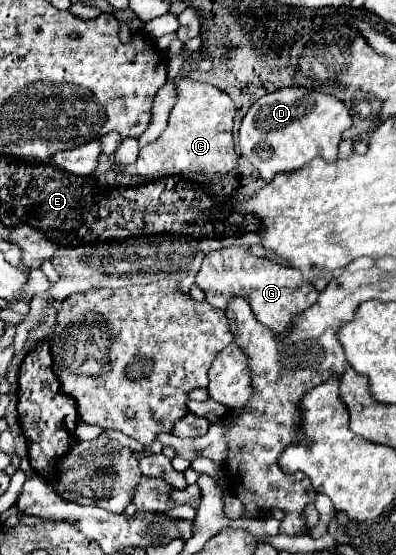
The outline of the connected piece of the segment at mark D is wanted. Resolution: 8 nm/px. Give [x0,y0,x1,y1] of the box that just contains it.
[239,86,351,182]

